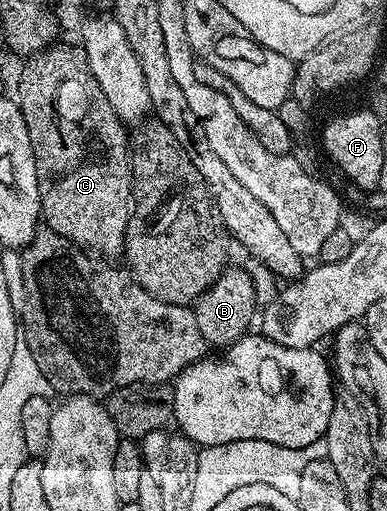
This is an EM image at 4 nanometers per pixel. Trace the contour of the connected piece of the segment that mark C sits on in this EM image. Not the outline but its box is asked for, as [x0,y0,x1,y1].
[16,44,134,256]

